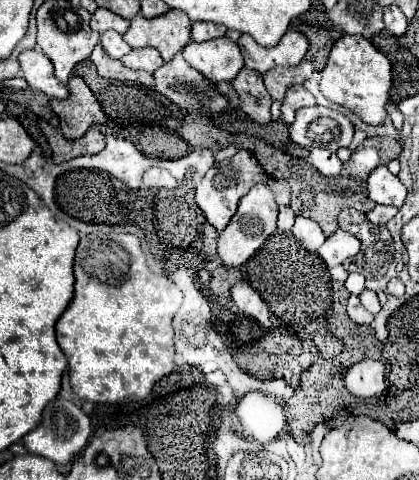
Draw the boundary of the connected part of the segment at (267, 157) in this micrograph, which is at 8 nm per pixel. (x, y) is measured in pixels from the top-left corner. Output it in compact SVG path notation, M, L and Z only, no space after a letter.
M242 137L240 147L250 151L258 163L264 167L264 171L268 173L268 177L272 179L288 179L290 187L292 187L292 209L298 215L306 215L310 219L314 219L326 237L330 237L336 229L338 229L338 213L346 207L354 207L362 213L368 213L370 209L374 209L374 203L368 199L366 195L366 177L370 175L372 169L376 169L378 165L386 165L392 159L398 159L400 155L400 143L392 137L368 137L354 153L352 157L344 163L342 171L338 177L324 177L318 171L314 171L314 167L310 165L308 159L298 159L292 155L282 153L280 149L268 145L266 141L258 139L258 137Z

